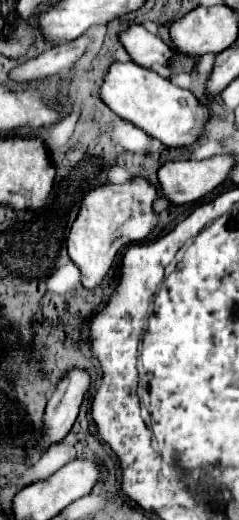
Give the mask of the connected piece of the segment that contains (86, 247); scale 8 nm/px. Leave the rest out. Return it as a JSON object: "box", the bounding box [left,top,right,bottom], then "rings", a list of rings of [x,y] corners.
{"box":[68,178,158,288],"rings":[[[132,178],[126,184],[104,184],[92,188],[80,204],[78,216],[68,234],[68,256],[82,274],[82,286],[94,288],[112,268],[116,254],[134,238],[146,238],[158,222],[152,204],[158,190],[146,178]]]}

